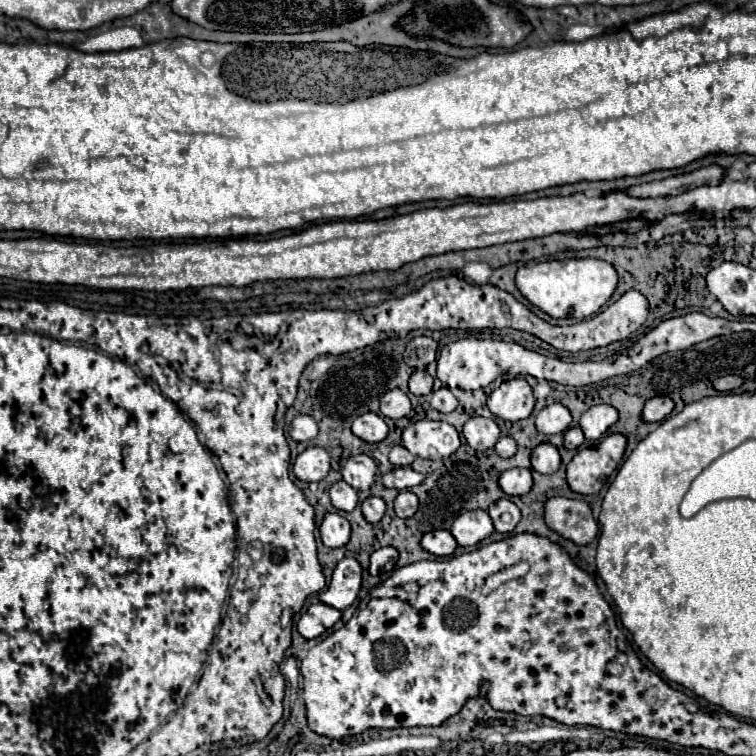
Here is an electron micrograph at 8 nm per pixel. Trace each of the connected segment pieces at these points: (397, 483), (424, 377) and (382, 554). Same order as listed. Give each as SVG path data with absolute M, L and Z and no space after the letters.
M394 467L390 473L382 475L382 485L388 489L410 489L424 479L422 473L412 471L412 467Z
M416 369L412 375L410 375L410 381L408 381L408 387L414 395L428 395L432 391L432 377L426 369Z
M382 547L378 551L372 553L370 557L370 575L380 575L380 573L388 573L396 567L398 561L398 551L394 547Z

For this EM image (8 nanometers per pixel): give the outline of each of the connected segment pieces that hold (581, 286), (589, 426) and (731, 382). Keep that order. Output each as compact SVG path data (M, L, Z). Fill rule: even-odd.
M564 259L564 261L546 261L536 265L524 265L516 273L518 291L538 309L548 313L554 319L574 317L586 319L594 315L614 293L618 285L616 269L600 259Z
M594 405L590 407L582 419L580 419L580 429L584 431L586 439L594 441L600 439L614 423L618 421L618 411L612 405Z
M726 375L726 377L720 377L720 379L714 381L714 389L722 391L722 393L728 393L728 391L732 391L732 389L738 389L742 383L744 383L744 377Z

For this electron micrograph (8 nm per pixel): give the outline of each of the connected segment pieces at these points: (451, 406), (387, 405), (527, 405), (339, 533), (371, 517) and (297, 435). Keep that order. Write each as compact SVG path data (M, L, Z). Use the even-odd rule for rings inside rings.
M442 387L442 389L438 389L438 391L432 393L430 405L432 405L436 411L440 411L440 413L450 413L450 411L456 409L458 401L456 401L456 397L454 397L446 387Z
M400 389L388 391L380 401L380 411L388 419L400 419L410 413L410 399Z
M524 377L504 381L488 397L488 409L504 421L528 419L534 409L534 395Z
M328 513L320 525L320 537L326 547L342 547L350 541L350 523L340 513Z
M368 497L362 503L362 513L364 513L366 521L378 523L384 517L384 513L386 513L386 503L380 497Z
M296 415L288 433L294 441L310 441L318 435L318 425L310 415Z

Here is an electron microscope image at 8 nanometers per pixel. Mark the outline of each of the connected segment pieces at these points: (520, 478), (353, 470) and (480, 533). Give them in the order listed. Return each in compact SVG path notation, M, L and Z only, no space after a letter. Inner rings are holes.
M508 469L500 475L500 487L506 495L526 495L530 493L534 481L530 469Z
M354 455L342 467L342 477L354 489L370 489L376 477L376 463L368 455Z
M476 509L476 511L470 511L470 513L462 513L462 517L458 517L452 523L452 529L450 529L454 539L462 547L472 547L472 545L480 543L492 531L494 531L494 525L490 521L490 515L486 511L482 511L482 509Z

